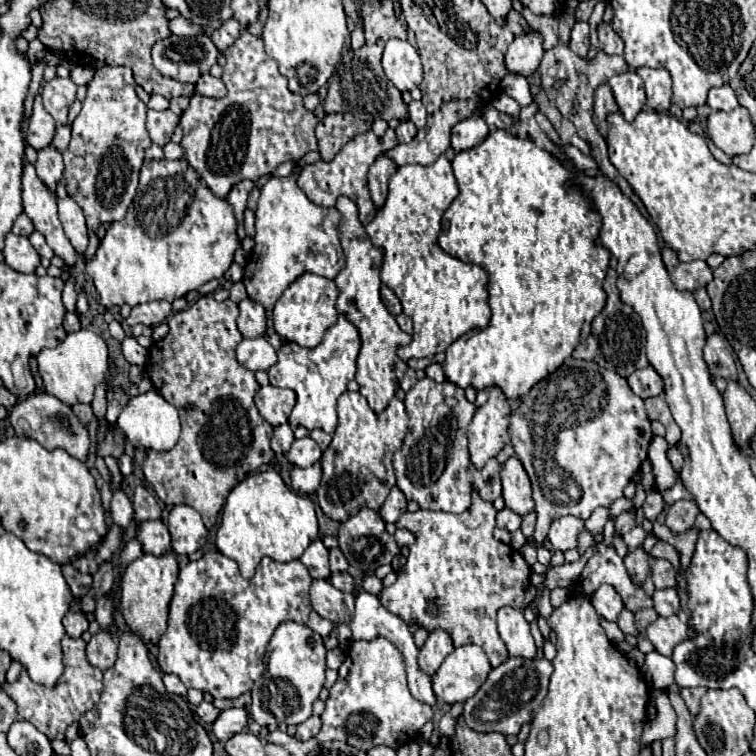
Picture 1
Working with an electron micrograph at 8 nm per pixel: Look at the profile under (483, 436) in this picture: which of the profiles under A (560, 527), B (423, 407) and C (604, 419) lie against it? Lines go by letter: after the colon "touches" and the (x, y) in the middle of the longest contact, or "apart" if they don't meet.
A: apart
B: touches (468, 449)
C: touches (509, 424)

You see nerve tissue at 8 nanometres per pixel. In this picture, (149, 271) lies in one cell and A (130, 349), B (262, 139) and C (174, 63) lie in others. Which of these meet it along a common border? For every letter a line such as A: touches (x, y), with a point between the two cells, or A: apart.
A: apart
B: touches (201, 180)
C: apart

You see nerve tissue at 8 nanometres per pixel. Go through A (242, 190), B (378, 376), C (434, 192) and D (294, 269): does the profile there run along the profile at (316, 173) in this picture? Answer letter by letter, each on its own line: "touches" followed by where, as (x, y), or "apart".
A: apart
B: touches (356, 206)
C: touches (372, 219)
D: touches (308, 197)

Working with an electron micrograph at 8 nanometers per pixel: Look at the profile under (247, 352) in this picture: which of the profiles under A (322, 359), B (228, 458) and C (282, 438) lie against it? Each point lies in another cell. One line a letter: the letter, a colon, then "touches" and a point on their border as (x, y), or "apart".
A: touches (275, 362)
B: touches (238, 361)
C: apart

